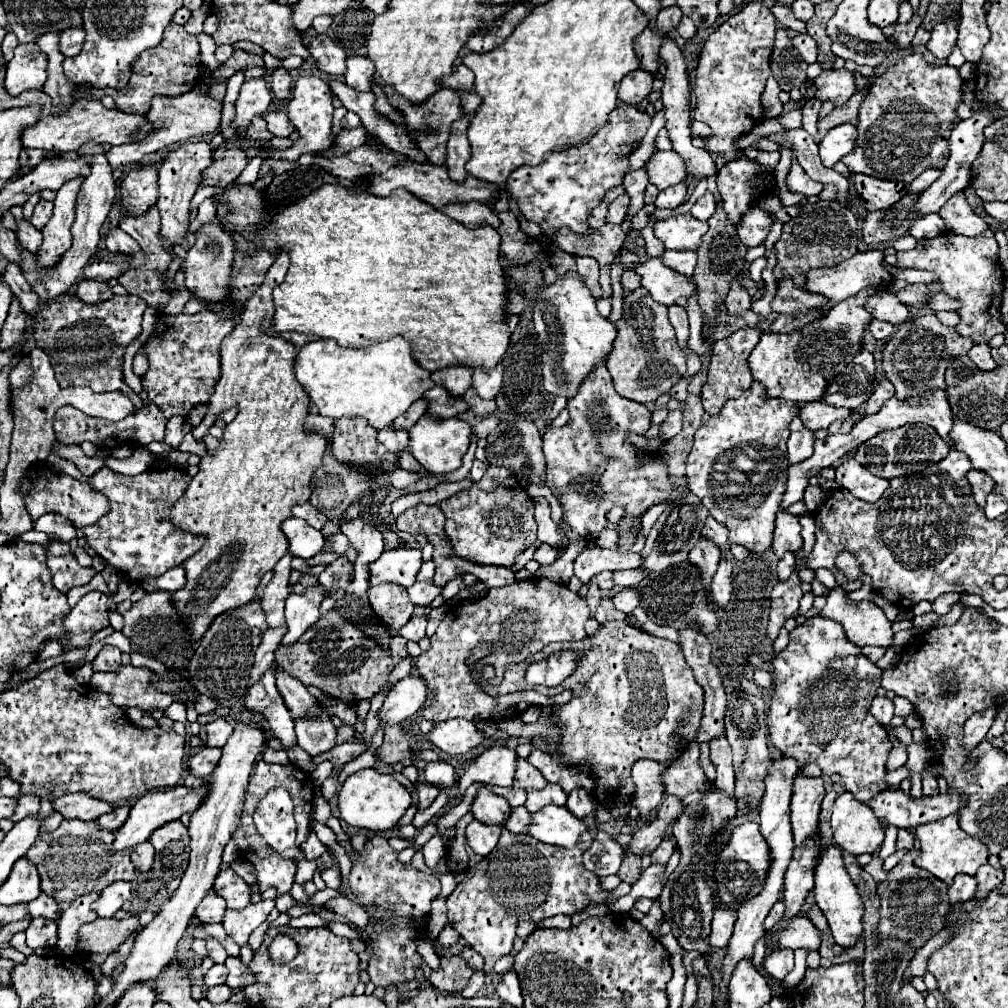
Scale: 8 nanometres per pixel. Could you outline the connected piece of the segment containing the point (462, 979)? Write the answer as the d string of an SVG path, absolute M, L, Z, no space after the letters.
M445 956L441 958L441 968L431 972L429 982L435 988L453 994L453 992L461 992L467 986L471 974L473 974L471 968L467 968L461 956Z

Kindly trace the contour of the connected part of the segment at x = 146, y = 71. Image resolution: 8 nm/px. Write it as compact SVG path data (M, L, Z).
M171 22L165 28L161 44L155 48L149 48L147 52L143 52L143 56L139 56L139 60L135 60L135 64L131 64L131 80L129 80L127 88L123 88L123 92L115 92L111 88L95 90L95 88L87 88L87 86L77 86L73 98L75 100L79 96L103 98L105 94L109 94L115 98L115 104L121 112L147 114L151 108L153 96L179 96L183 92L191 92L191 76L199 76L199 72L201 72L199 68L201 68L201 60L199 60L197 38L193 34L185 32L183 26Z

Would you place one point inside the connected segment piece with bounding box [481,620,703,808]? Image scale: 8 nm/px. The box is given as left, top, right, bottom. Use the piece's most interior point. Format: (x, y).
(634, 697)

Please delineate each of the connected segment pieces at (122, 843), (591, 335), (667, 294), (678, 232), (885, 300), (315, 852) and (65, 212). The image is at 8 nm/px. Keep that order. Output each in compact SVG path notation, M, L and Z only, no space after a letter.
M207 780L195 790L187 788L187 786L175 786L175 788L167 788L167 790L147 792L143 798L139 798L135 802L135 806L129 812L127 822L115 832L117 838L115 838L113 846L117 850L123 850L123 848L131 848L131 846L137 846L137 844L149 840L149 836L151 836L151 832L155 832L155 828L161 828L163 824L167 824L171 820L179 820L183 814L195 812L195 808L199 808L199 804L203 802L205 792L207 792Z
M573 274L539 290L533 302L533 324L543 348L543 386L549 394L565 398L575 396L589 372L593 372L601 362L607 362L617 336L615 326L597 312L595 298L591 296L589 288L579 276Z
M649 258L633 268L641 276L641 286L661 304L671 306L677 298L689 298L695 292L693 278L667 268L661 258Z
M691 212L669 216L655 222L655 236L671 250L697 250L701 236L707 232L707 222L695 220Z
M879 292L871 296L867 300L867 310L873 314L873 318L889 324L903 324L911 318L909 308L903 306L891 292Z
M311 830L311 834L309 834L309 838L307 838L307 842L301 844L301 848L303 848L307 860L317 860L323 852L327 852L327 846L319 842L319 838L315 836L313 830Z
M75 178L57 190L53 216L43 228L43 244L37 250L37 258L43 268L53 268L55 260L59 260L59 256L63 256L63 252L72 245L71 224L75 218L75 198L81 182L83 178Z

